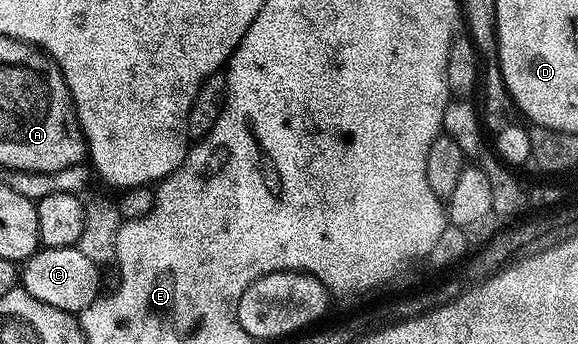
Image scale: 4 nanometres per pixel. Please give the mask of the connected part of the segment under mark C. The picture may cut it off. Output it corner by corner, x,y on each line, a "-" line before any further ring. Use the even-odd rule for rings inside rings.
41,247
22,268
22,287
34,300
41,300
58,310
79,314
101,295
98,265
75,248

